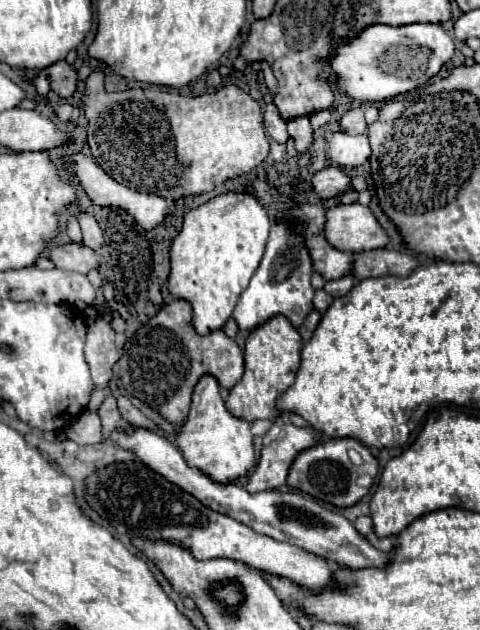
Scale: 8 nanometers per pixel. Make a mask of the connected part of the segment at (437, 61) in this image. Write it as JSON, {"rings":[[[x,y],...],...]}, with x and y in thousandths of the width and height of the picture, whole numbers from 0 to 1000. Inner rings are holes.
{"rings":[[[846,38],[846,41],[763,41],[754,54],[738,54],[729,67],[713,67],[688,86],[683,105],[733,159],[800,162],[833,149],[858,146],[888,133],[942,92],[946,63],[917,38]]]}

